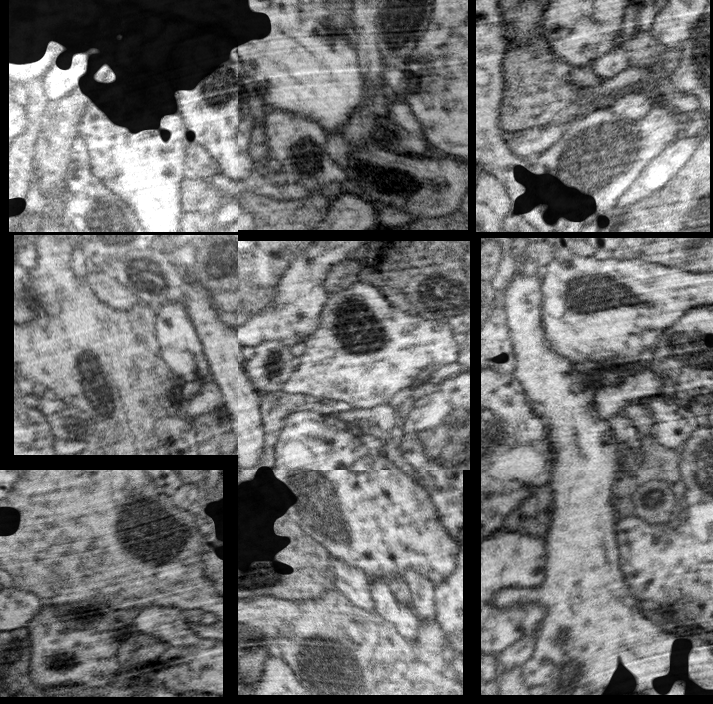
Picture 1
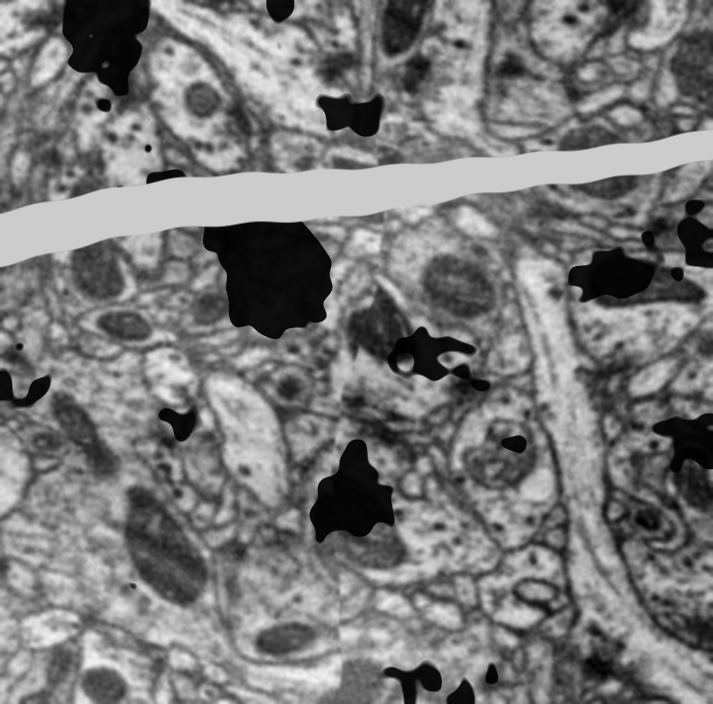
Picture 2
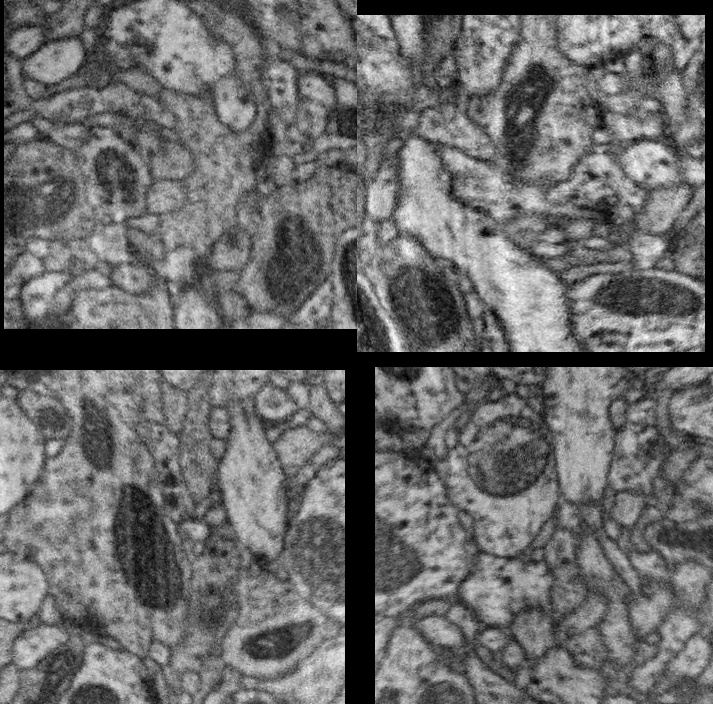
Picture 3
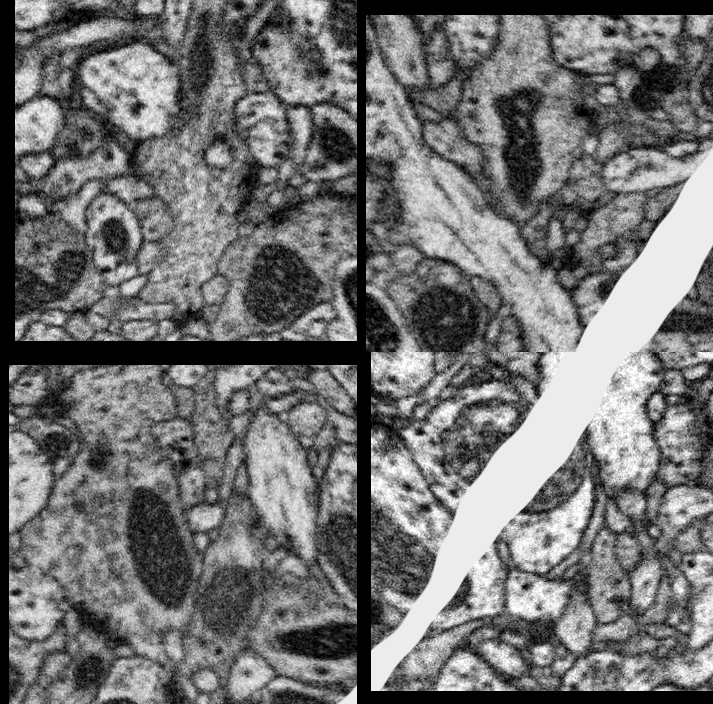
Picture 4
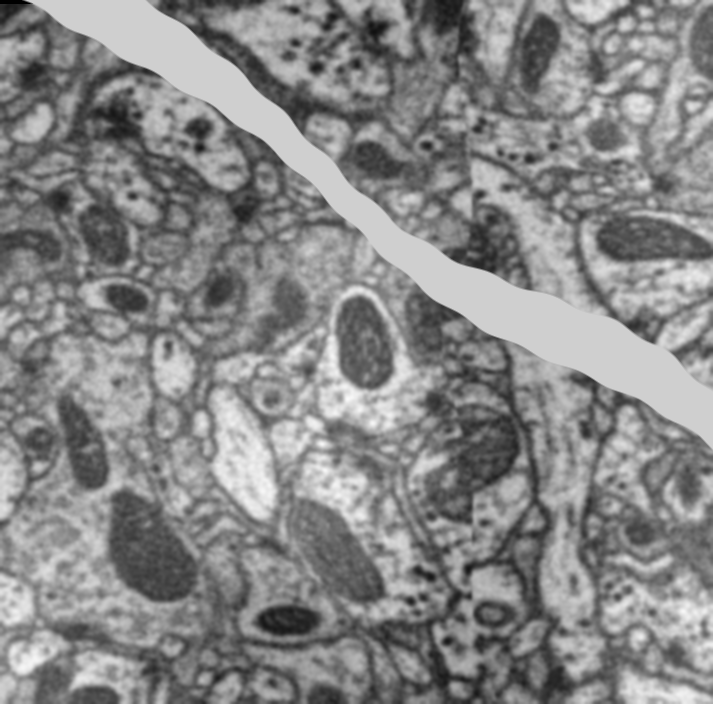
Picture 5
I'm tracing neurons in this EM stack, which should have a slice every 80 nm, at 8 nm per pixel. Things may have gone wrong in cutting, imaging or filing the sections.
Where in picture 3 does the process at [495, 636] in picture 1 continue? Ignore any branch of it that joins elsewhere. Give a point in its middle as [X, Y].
[498, 587]

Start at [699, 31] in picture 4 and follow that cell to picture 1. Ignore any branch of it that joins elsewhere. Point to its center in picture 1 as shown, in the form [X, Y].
[675, 23]

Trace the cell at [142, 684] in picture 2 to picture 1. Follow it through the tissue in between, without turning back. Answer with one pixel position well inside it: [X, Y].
[62, 657]

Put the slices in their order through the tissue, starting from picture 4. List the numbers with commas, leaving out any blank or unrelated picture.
4, 3, 5, 2, 1

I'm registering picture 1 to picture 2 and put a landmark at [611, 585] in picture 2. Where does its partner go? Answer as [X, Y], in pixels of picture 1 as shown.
[595, 577]

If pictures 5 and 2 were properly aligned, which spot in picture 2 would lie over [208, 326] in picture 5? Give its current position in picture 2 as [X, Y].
[205, 339]

